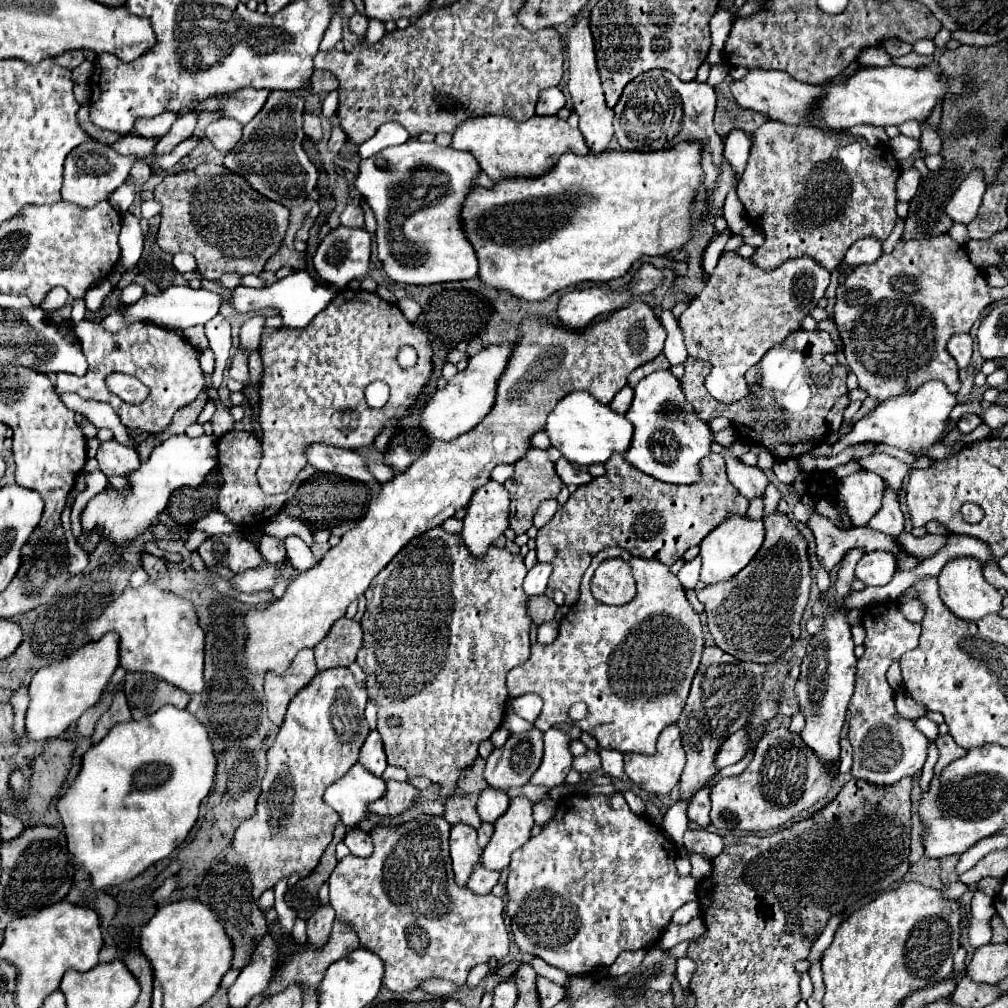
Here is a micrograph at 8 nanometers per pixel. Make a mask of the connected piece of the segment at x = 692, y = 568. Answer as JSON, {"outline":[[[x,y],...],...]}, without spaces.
{"outline":[[[692,559],[690,563],[686,563],[680,571],[678,571],[678,579],[682,583],[684,589],[694,589],[696,583],[698,583],[698,577],[700,577],[700,559]]]}

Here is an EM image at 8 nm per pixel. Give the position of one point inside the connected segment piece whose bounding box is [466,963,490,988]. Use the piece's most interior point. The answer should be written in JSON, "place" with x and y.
{"place":[477,973]}

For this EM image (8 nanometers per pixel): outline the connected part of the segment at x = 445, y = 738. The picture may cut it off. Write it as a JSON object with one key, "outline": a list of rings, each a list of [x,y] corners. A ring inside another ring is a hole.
{"outline":[[[434,527],[430,531],[426,531],[424,535],[416,537],[414,541],[410,541],[370,583],[368,591],[366,591],[366,613],[362,617],[362,629],[364,629],[364,647],[358,651],[358,659],[356,663],[364,669],[368,683],[366,683],[366,691],[370,701],[378,707],[378,731],[382,735],[384,741],[384,751],[388,757],[388,765],[396,765],[396,767],[404,767],[408,771],[410,777],[418,777],[424,775],[428,777],[432,783],[442,785],[442,795],[450,797],[456,793],[456,781],[460,779],[460,775],[472,767],[474,759],[478,757],[478,745],[484,739],[490,739],[490,735],[502,725],[504,719],[504,711],[508,705],[508,691],[506,691],[506,675],[510,669],[522,665],[528,657],[530,657],[530,615],[528,615],[528,595],[522,589],[522,581],[526,577],[526,567],[524,567],[524,559],[520,555],[512,555],[506,549],[498,549],[498,547],[490,547],[488,553],[478,559],[474,555],[470,555],[470,551],[464,547],[462,537],[460,535],[452,535],[446,533],[442,527]],[[390,715],[398,715],[402,719],[400,727],[390,729],[386,725],[386,719]]]}

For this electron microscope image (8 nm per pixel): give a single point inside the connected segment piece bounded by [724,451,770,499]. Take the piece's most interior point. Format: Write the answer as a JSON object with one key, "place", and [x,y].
{"place":[750,481]}

